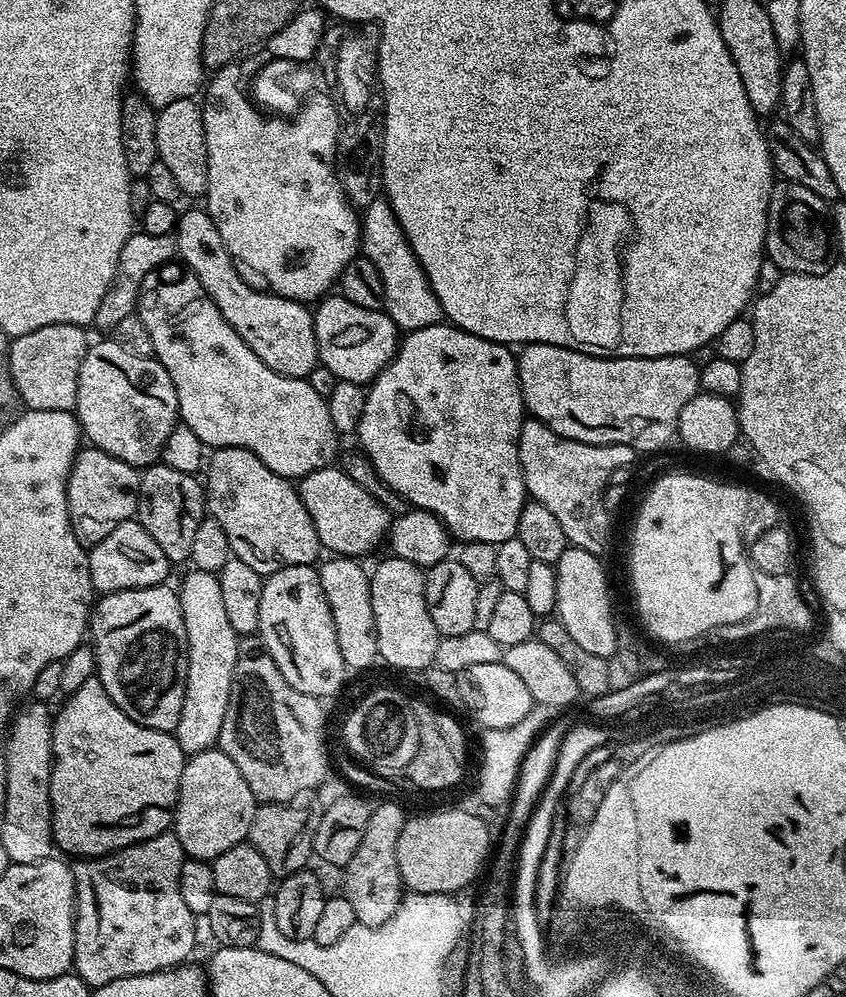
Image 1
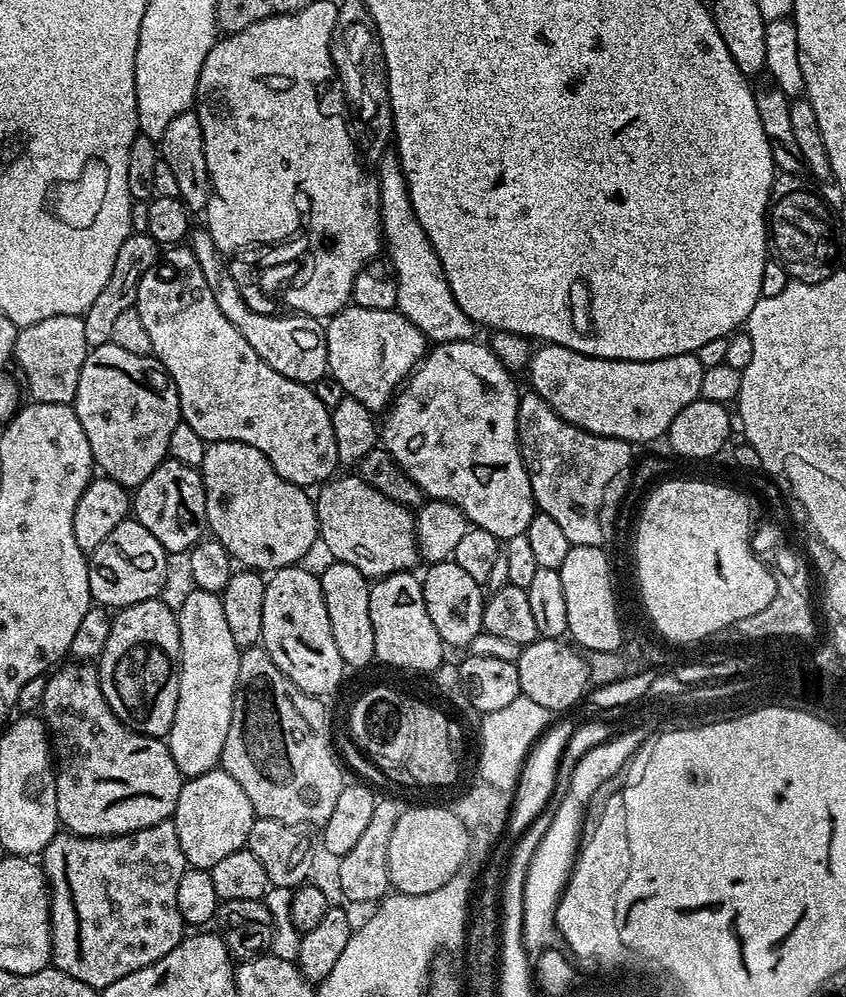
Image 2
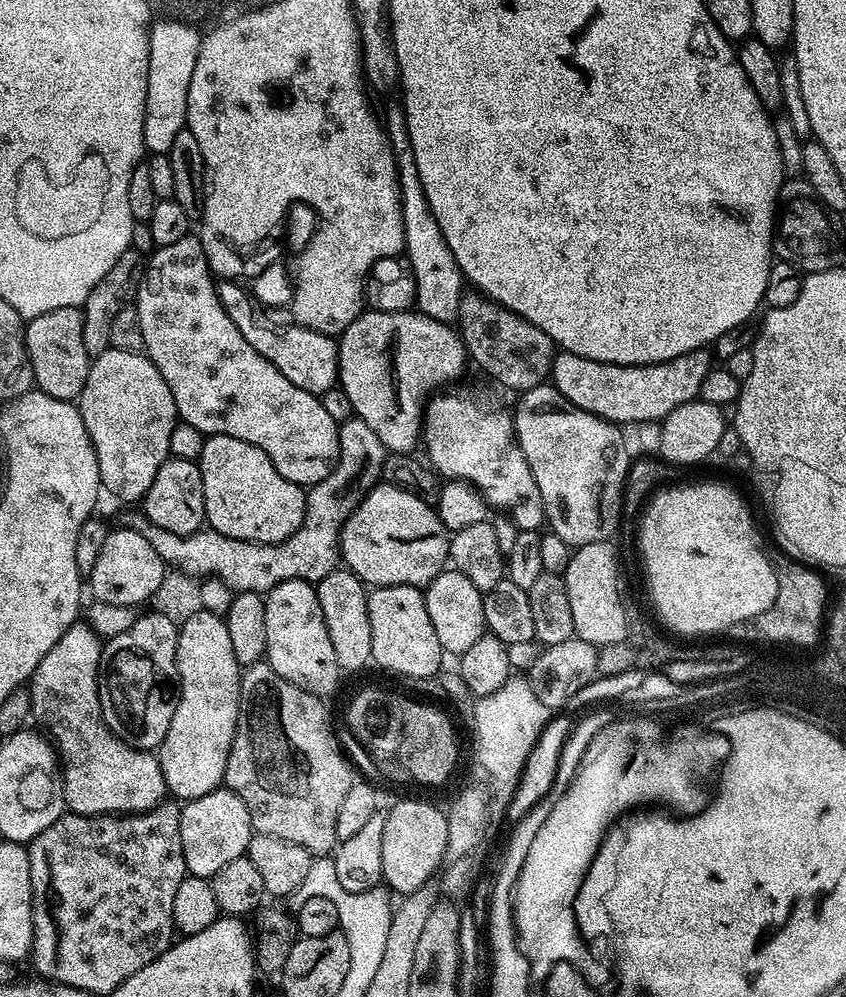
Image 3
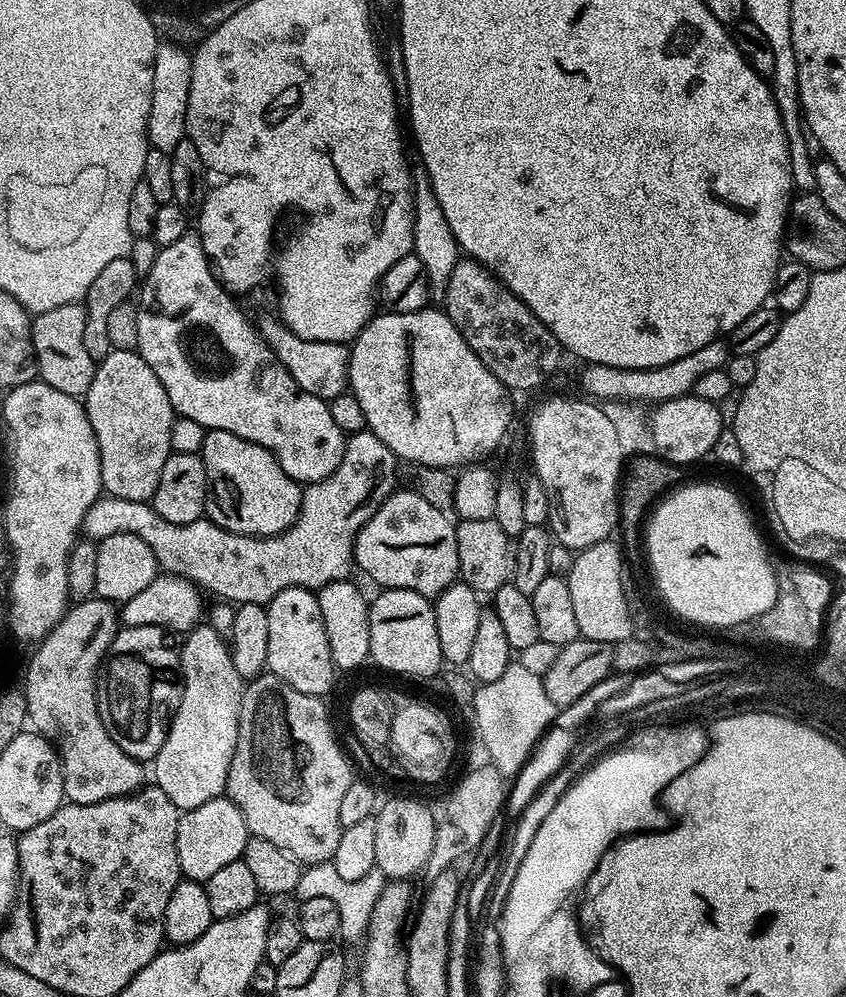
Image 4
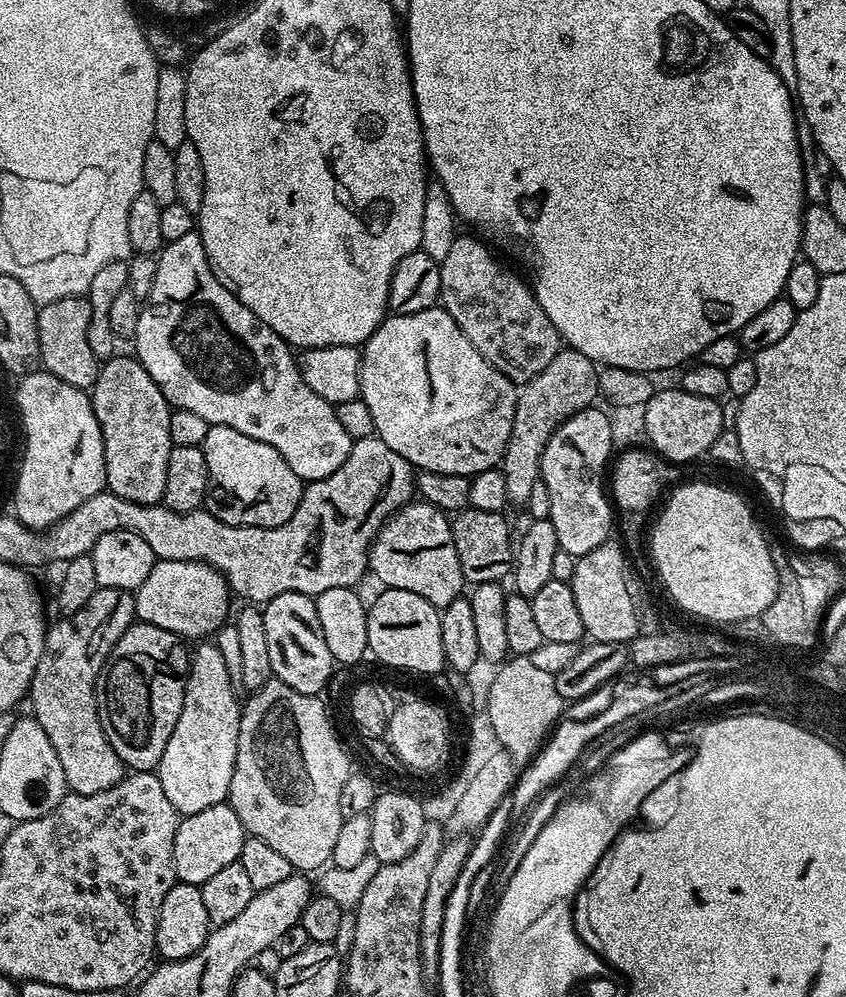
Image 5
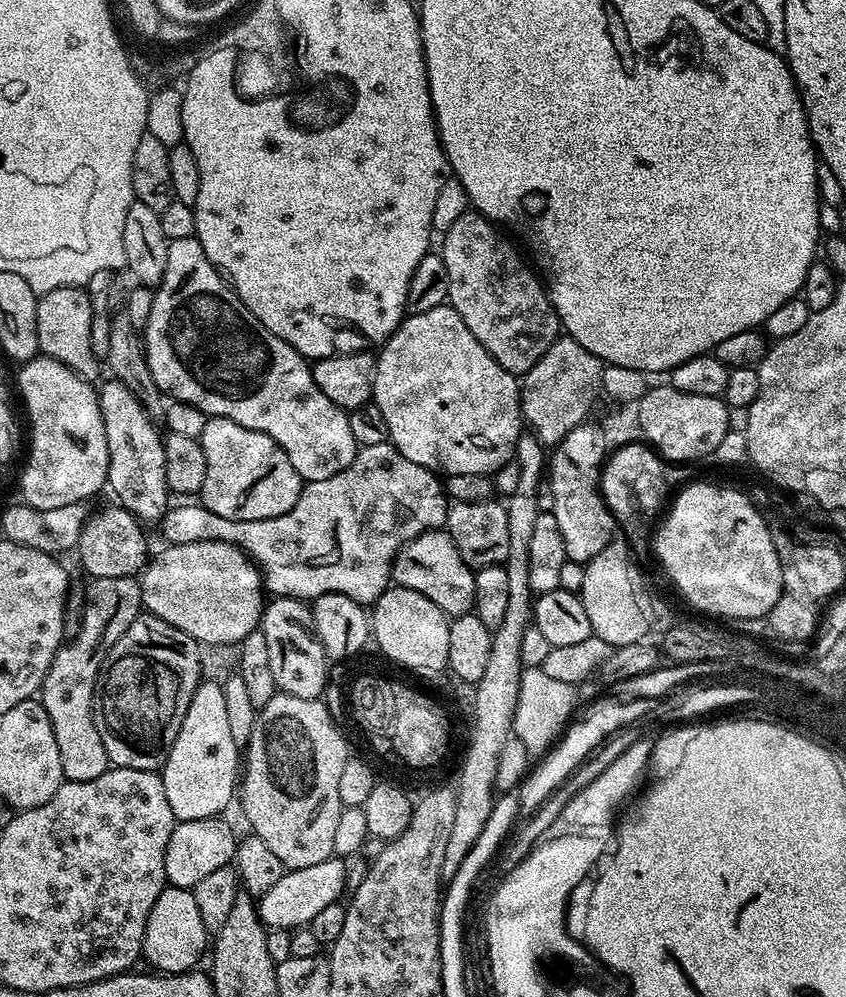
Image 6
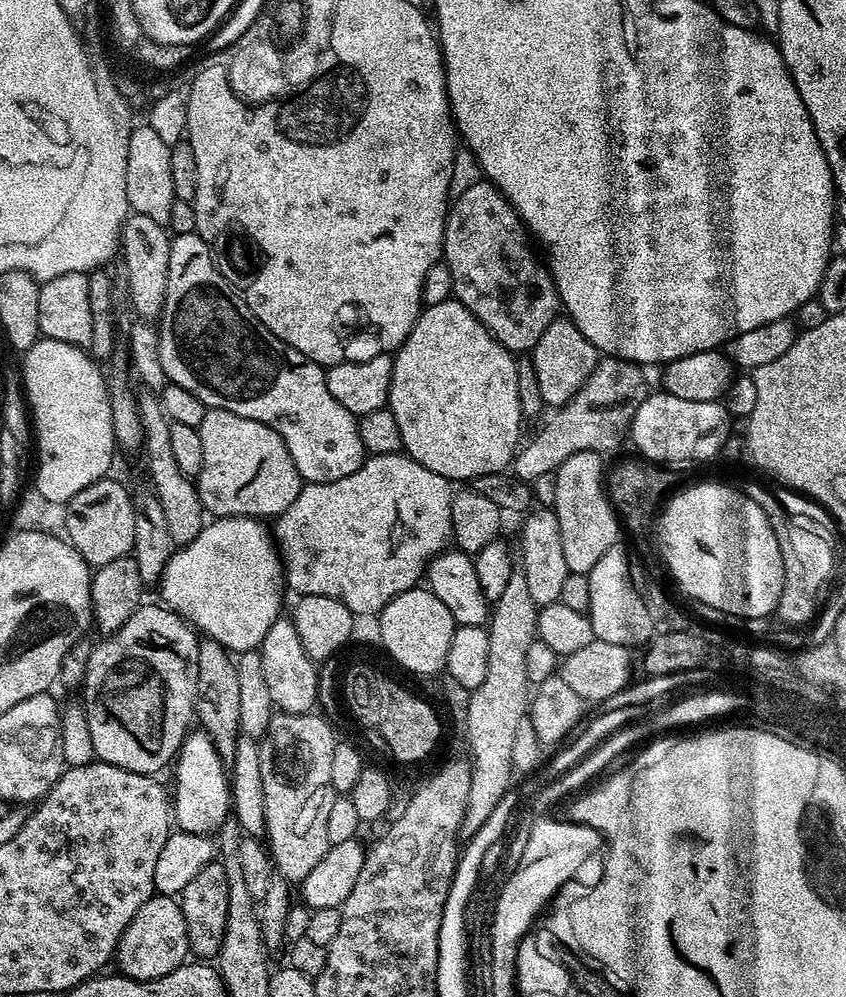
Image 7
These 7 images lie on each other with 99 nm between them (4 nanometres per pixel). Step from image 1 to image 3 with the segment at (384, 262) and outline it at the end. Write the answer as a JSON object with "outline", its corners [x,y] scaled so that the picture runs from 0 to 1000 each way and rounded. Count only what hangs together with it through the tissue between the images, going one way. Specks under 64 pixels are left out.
{"outline":[[[463,98],[455,104],[459,105],[454,108],[454,116],[452,112],[452,127],[468,163],[468,183],[473,188],[478,228],[476,256],[492,284],[491,308],[500,317],[524,325],[534,325],[544,320],[544,300],[551,296],[551,282],[541,263],[537,263],[537,255],[532,255],[532,247],[527,247],[527,239],[522,239],[522,231],[518,231],[518,223],[513,223],[508,203],[504,203],[504,195],[494,179],[494,166],[489,163],[489,150],[485,146],[485,130],[480,126],[476,103]]]}

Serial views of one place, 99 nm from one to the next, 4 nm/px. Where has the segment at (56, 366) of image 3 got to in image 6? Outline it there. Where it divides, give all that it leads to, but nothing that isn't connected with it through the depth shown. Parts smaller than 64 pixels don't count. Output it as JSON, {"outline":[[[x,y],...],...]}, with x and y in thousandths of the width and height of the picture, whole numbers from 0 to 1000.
{"outline":[[[73,287],[69,291],[51,294],[43,302],[43,318],[45,347],[51,356],[73,363],[98,381],[113,383],[119,380],[121,361],[109,350],[109,308],[98,288]]]}

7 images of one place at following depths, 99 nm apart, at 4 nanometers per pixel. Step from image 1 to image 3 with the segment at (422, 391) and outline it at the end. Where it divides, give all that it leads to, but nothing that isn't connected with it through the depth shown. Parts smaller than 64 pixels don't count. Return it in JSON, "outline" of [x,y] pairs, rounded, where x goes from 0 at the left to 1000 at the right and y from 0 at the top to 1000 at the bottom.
{"outline":[[[525,393],[512,396],[505,402],[499,422],[499,449],[506,452],[504,461],[521,478],[544,481],[561,487],[587,515],[595,516],[616,534],[632,534],[644,529],[641,495],[636,495],[636,483],[622,463],[610,442],[610,426],[604,412],[580,409],[563,397],[547,397],[544,393]]]}

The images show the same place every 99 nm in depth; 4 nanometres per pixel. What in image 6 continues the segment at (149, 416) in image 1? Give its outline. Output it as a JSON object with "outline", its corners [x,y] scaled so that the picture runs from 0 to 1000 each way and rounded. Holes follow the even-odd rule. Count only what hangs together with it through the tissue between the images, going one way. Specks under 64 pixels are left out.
{"outline":[[[138,379],[124,380],[117,386],[118,410],[125,427],[128,448],[126,488],[138,497],[141,509],[171,527],[183,527],[194,521],[201,509],[196,483],[196,455],[190,430],[175,417],[168,403]],[[124,384],[124,385],[123,385]],[[123,385],[123,386],[122,386]],[[187,429],[187,430],[184,430]],[[189,432],[189,433],[188,433]],[[175,525],[175,526],[174,526]]]}

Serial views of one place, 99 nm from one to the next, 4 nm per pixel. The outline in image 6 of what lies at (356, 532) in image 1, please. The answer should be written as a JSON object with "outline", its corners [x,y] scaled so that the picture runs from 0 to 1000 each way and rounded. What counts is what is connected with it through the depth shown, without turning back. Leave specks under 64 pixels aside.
{"outline":[[[511,531],[474,550],[463,566],[463,582],[469,589],[487,591],[506,600],[532,620],[559,611],[561,575],[546,560],[535,542],[524,531]]]}

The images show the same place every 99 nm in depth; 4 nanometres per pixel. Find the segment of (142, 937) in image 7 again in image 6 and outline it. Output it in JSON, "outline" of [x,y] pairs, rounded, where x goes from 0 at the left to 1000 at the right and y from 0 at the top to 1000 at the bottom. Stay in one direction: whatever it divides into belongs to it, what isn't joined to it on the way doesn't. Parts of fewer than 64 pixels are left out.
{"outline":[[[196,889],[182,905],[177,913],[177,921],[173,925],[173,937],[170,938],[169,962],[181,967],[183,974],[189,977],[207,977],[210,975],[225,975],[233,970],[236,962],[242,962],[248,951],[248,936],[239,925],[239,916],[234,913],[234,905],[229,905],[229,897],[226,891],[204,891]]]}

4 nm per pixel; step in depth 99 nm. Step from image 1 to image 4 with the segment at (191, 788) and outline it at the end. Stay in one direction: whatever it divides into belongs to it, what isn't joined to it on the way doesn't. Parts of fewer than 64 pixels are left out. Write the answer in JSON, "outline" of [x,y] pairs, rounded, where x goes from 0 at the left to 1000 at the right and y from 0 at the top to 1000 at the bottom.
{"outline":[[[268,800],[239,804],[239,808],[221,811],[210,824],[210,865],[213,874],[223,883],[240,885],[253,881],[262,869],[285,862],[294,841],[293,829],[278,804]]]}

